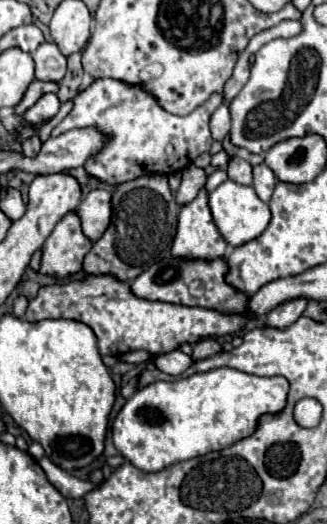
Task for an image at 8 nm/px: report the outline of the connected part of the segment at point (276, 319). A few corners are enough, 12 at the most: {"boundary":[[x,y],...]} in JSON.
{"boundary":[[305,297],[289,299],[267,313],[271,327],[283,329],[305,311]]}

